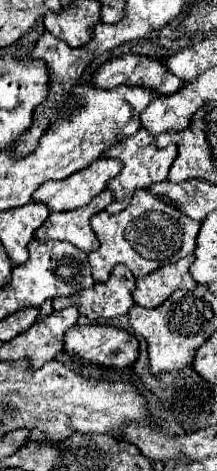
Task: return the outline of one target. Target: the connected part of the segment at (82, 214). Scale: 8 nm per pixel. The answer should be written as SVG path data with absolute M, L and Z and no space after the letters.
M103 190L101 194L93 196L89 204L69 210L69 212L51 212L47 222L35 232L37 240L67 240L75 244L83 252L93 252L99 248L99 240L95 232L89 226L89 220L93 214L105 210L113 202L111 190Z

